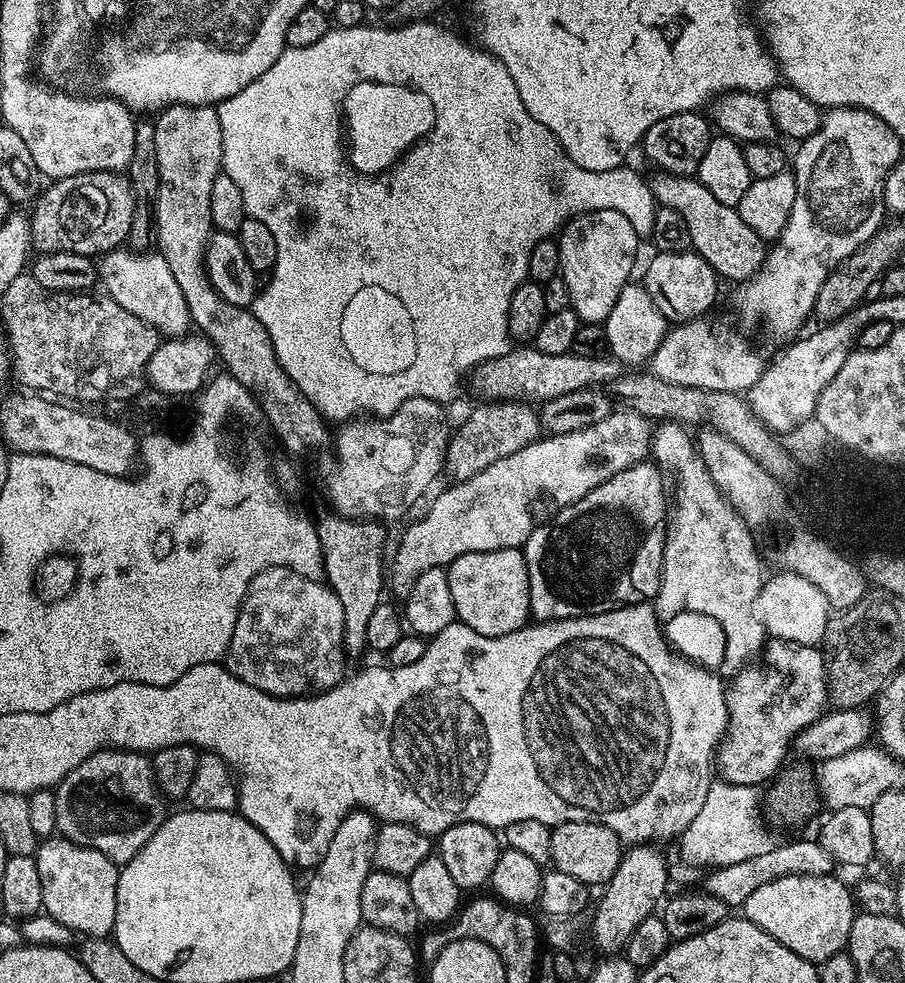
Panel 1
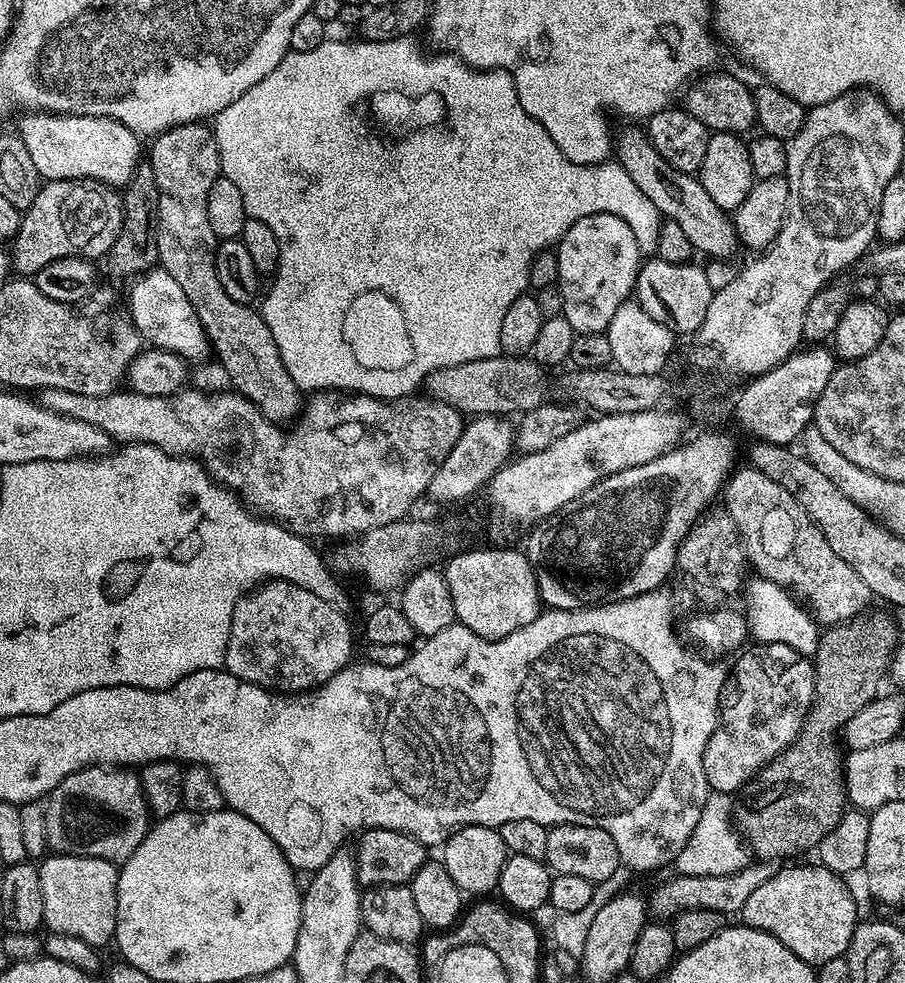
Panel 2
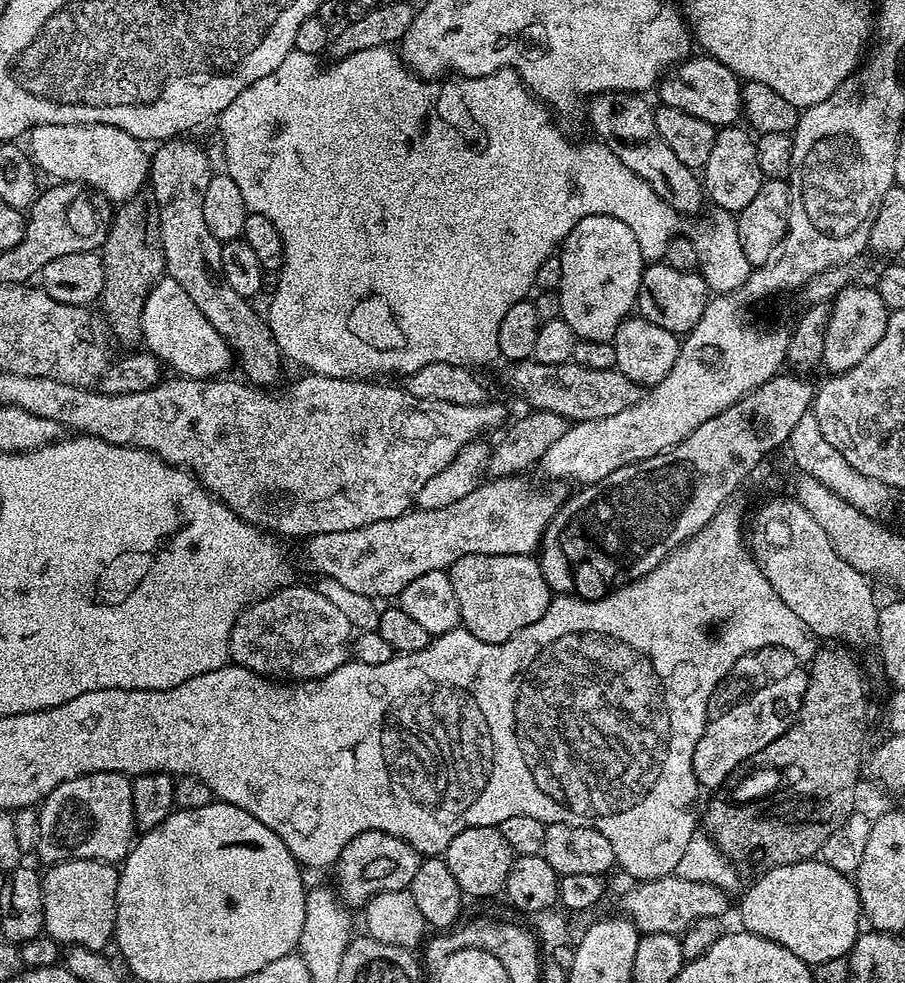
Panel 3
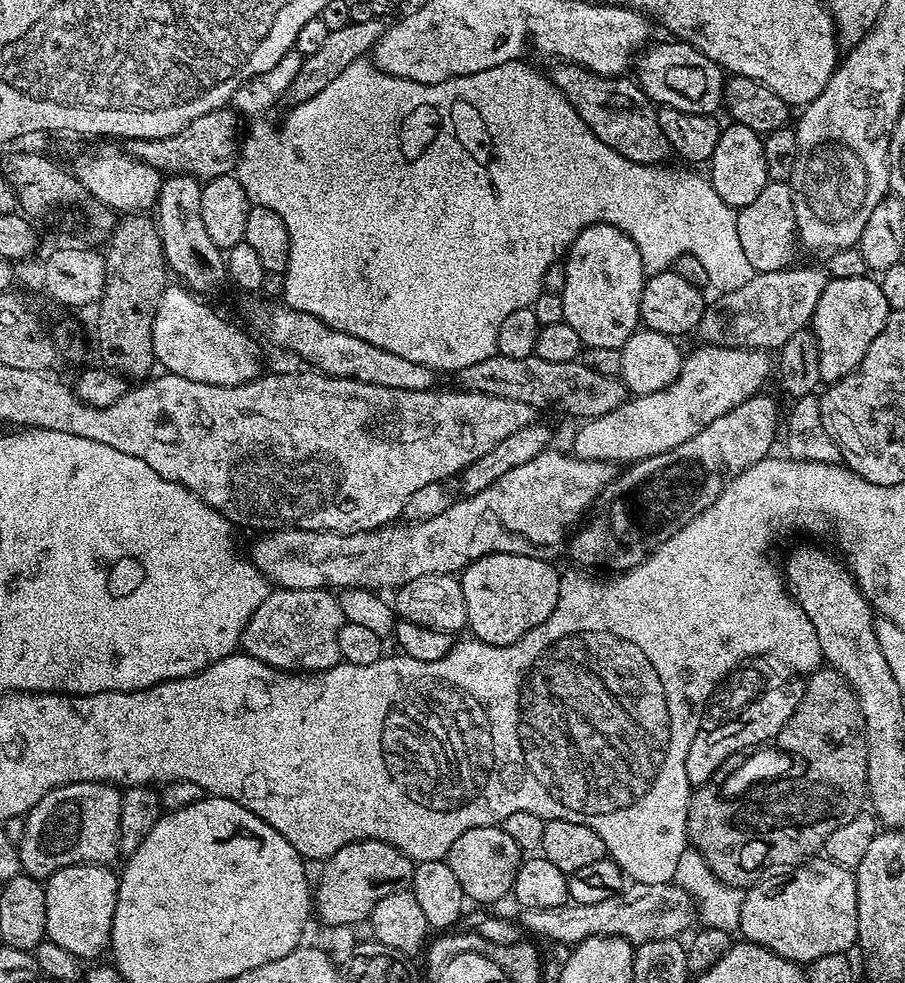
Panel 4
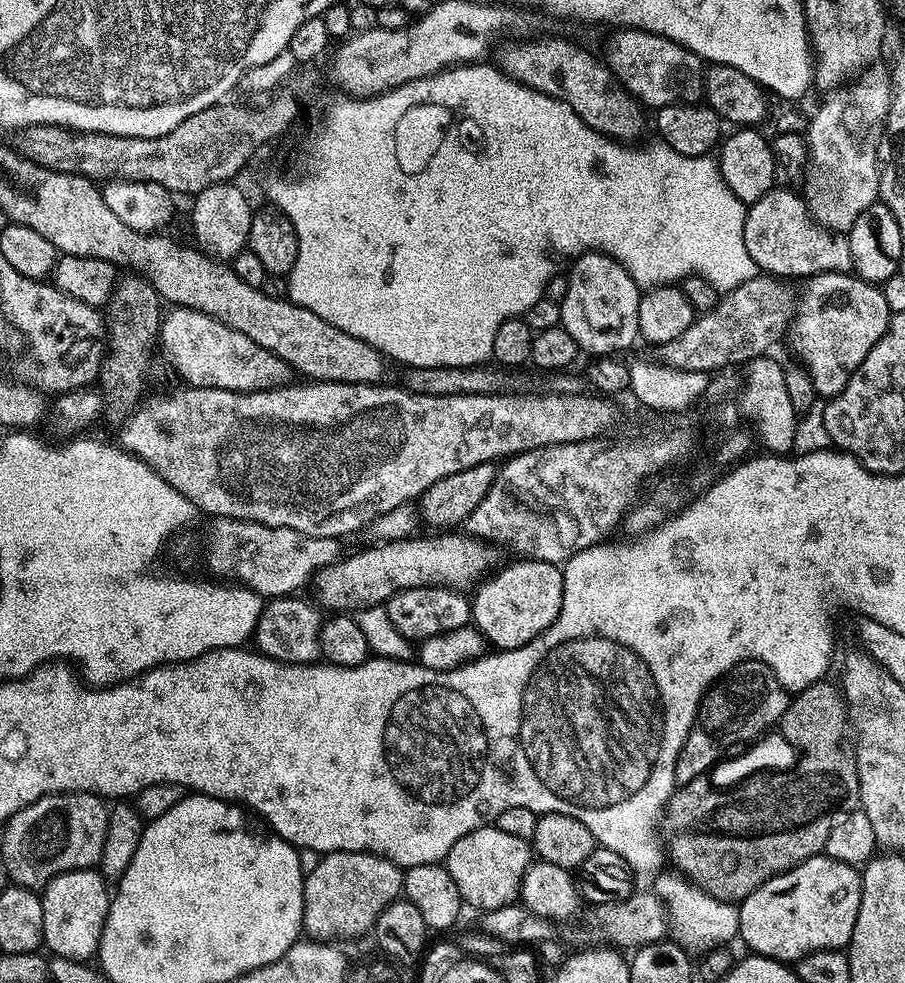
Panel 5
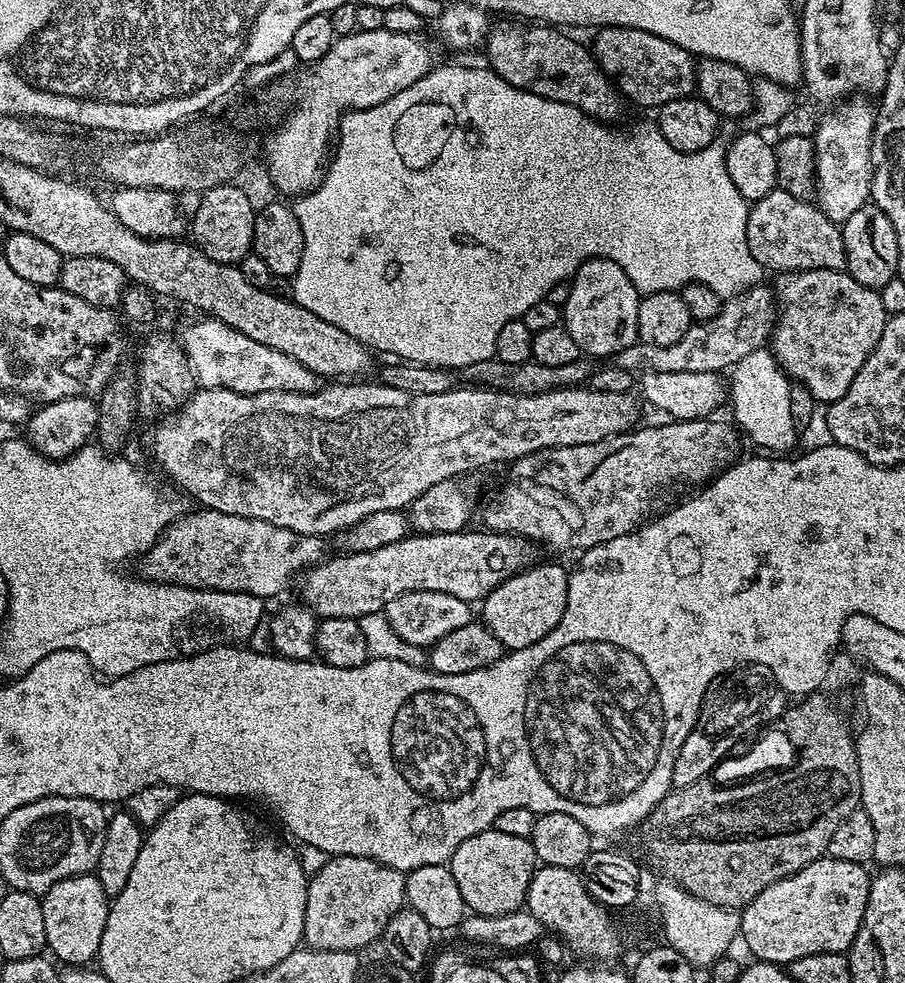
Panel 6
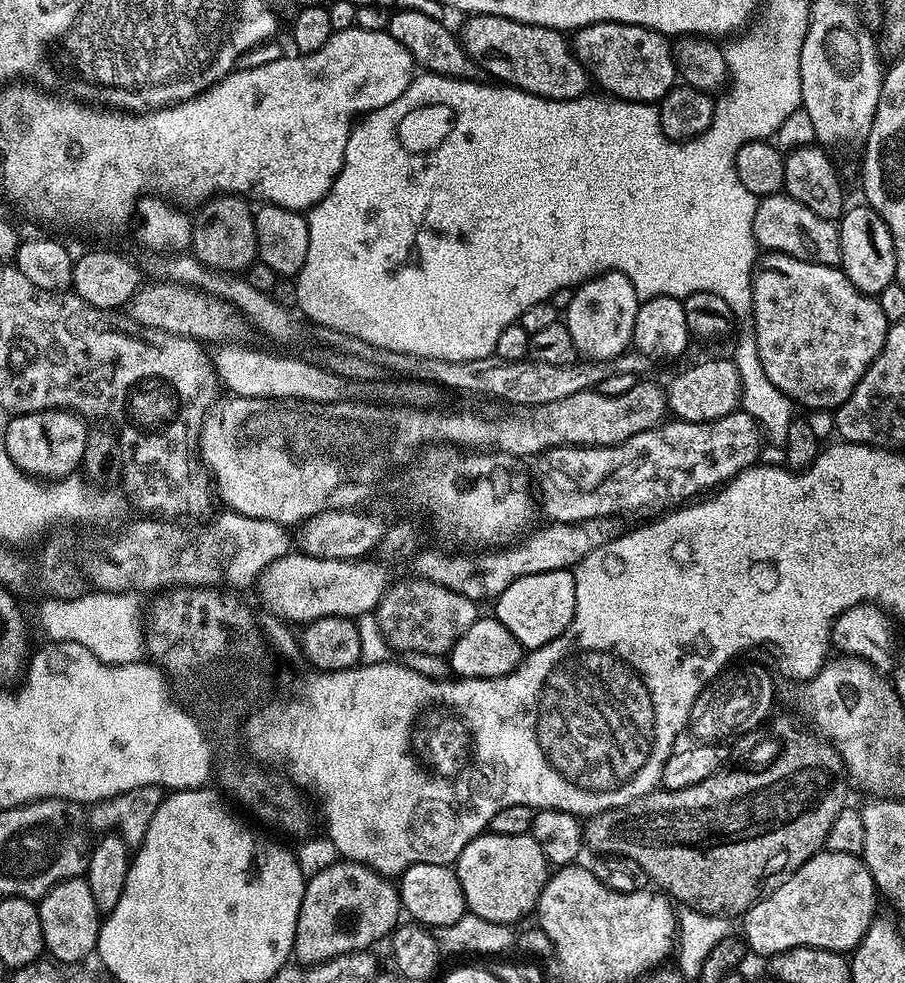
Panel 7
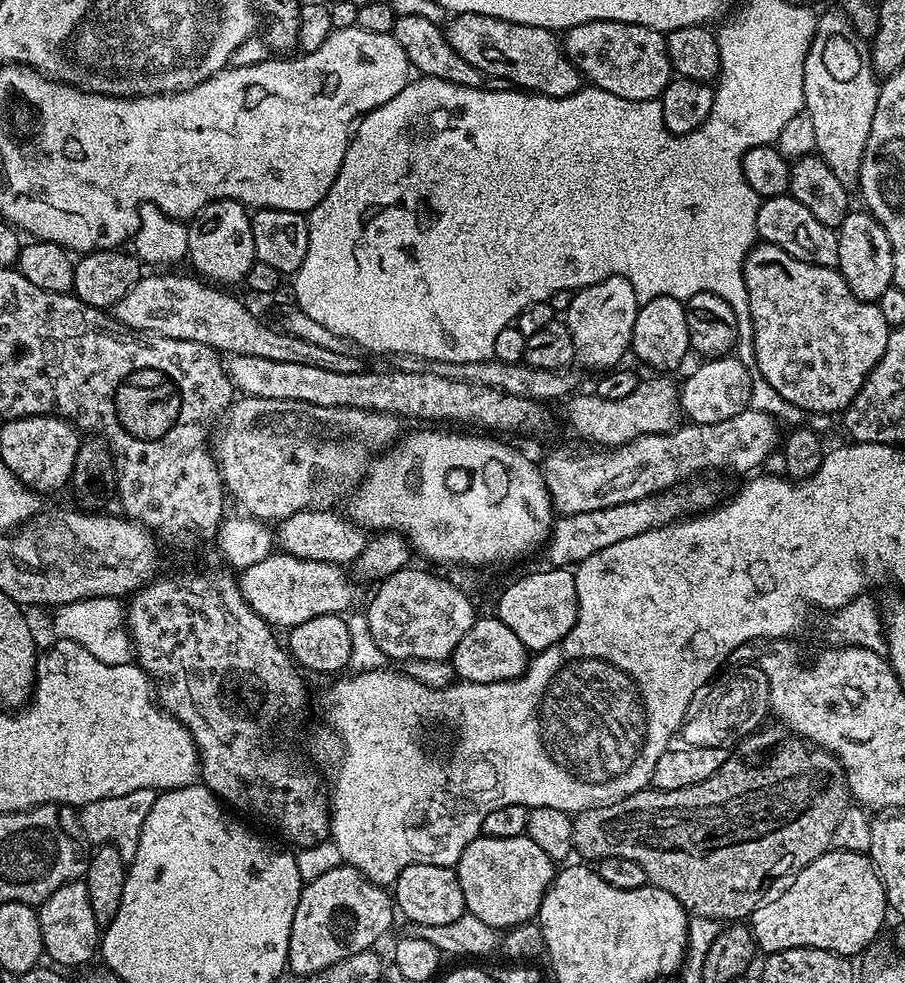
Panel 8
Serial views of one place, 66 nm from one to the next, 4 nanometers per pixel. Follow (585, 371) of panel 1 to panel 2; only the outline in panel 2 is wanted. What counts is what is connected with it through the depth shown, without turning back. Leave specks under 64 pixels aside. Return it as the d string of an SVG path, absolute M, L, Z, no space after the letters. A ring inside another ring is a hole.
M501 354L494 358L482 358L434 370L424 379L423 387L428 388L427 395L431 399L451 404L469 417L509 417L510 412L523 414L549 399L548 372L549 369L545 365L527 355Z

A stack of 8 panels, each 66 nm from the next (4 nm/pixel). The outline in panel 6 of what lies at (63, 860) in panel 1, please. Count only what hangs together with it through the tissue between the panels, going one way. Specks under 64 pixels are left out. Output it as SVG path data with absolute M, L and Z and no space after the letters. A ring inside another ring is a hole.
M96 875L71 876L50 886L50 890L43 893L40 905L46 921L47 951L64 966L91 965L100 954L102 930L106 930L110 907L110 897L102 890Z

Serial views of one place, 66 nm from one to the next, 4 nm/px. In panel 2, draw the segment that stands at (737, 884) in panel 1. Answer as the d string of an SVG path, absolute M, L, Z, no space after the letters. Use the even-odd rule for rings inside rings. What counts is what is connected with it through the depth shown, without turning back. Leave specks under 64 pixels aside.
M771 860L749 862L740 872L722 876L692 876L678 874L674 880L660 885L654 892L651 900L651 911L662 915L659 917L670 918L686 909L708 909L718 910L725 916L741 913L750 898L762 886L763 882L769 881L778 870L777 865ZM665 916L665 917L664 917Z

